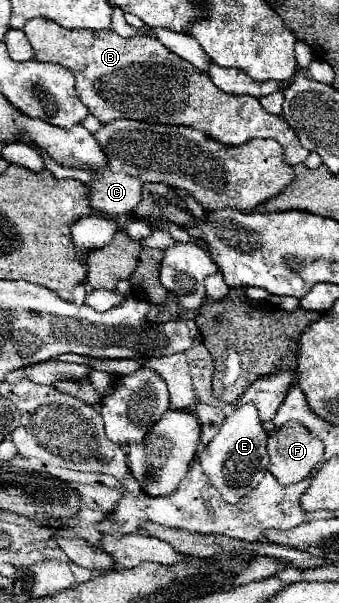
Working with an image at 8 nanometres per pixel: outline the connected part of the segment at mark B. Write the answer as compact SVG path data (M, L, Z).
M47 18L29 20L23 28L27 34L35 58L39 62L59 64L75 74L75 88L81 102L99 122L111 122L117 118L153 122L153 124L173 124L173 126L191 126L203 132L207 138L223 146L241 146L253 138L275 138L283 148L283 160L289 166L303 164L309 150L305 150L295 136L295 130L283 120L283 116L269 114L261 108L259 100L253 96L233 96L215 88L207 74L199 74L197 68L191 68L185 60L171 54L155 36L131 36L123 38L113 30L67 30Z

